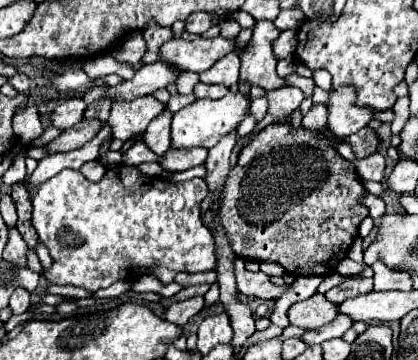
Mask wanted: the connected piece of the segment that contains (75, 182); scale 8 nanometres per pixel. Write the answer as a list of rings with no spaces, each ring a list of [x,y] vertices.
[[[109,166],[103,180],[93,184],[79,170],[63,170],[39,186],[33,196],[33,228],[39,240],[49,248],[53,264],[43,272],[51,284],[71,284],[91,292],[111,286],[117,280],[137,280],[141,274],[153,274],[163,284],[173,282],[177,272],[209,272],[215,268],[215,244],[209,228],[203,226],[199,208],[207,196],[203,178],[171,184],[163,178],[139,174],[135,166]]]

